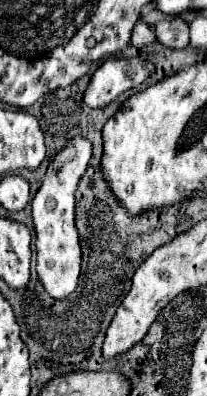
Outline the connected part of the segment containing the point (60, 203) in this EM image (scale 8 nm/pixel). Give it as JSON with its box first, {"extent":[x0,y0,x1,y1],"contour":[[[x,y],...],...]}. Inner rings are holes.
{"extent":[32,136,92,298],"contour":[[[80,136],[74,138],[70,144],[74,146],[76,156],[68,160],[64,166],[54,168],[54,182],[42,182],[40,190],[32,200],[32,222],[36,230],[36,250],[40,254],[40,274],[46,272],[46,292],[52,298],[64,298],[76,288],[82,262],[78,232],[74,226],[74,192],[90,162],[92,144],[90,140]],[[44,262],[46,266],[42,270]]]}

